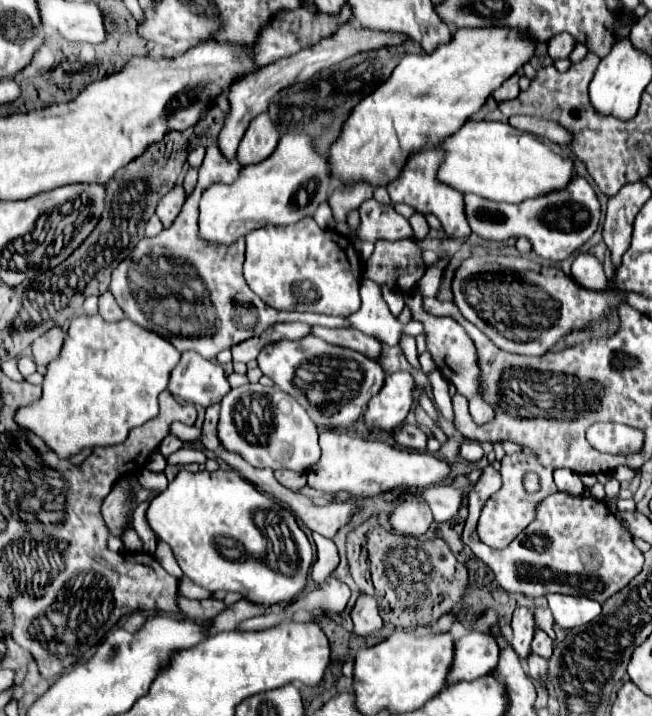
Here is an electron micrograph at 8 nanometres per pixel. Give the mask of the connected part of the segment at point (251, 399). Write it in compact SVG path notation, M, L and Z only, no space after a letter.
M256 383L230 389L222 399L218 439L226 451L238 453L250 465L260 469L270 467L304 473L322 457L316 425L296 399L276 385L264 387Z

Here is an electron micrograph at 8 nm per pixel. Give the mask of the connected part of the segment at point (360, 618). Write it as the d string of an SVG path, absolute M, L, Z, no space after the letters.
M360 595L358 601L354 603L352 611L352 621L354 621L354 633L356 635L370 635L376 629L382 627L382 617L380 617L380 609L374 597L370 595Z

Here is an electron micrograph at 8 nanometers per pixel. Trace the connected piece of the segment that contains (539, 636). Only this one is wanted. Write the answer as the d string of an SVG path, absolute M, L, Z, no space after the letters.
M536 629L536 635L532 639L532 651L538 653L540 657L544 657L544 659L548 659L552 655L552 639L546 631Z

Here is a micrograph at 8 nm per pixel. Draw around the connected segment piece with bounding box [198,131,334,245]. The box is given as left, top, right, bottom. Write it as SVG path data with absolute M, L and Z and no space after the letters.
M304 131L286 133L276 151L262 163L242 167L238 179L230 185L212 185L200 199L200 239L218 245L232 245L246 233L264 225L290 225L306 215L314 215L316 207L330 197L334 179L330 179L326 157L312 149L312 141Z

